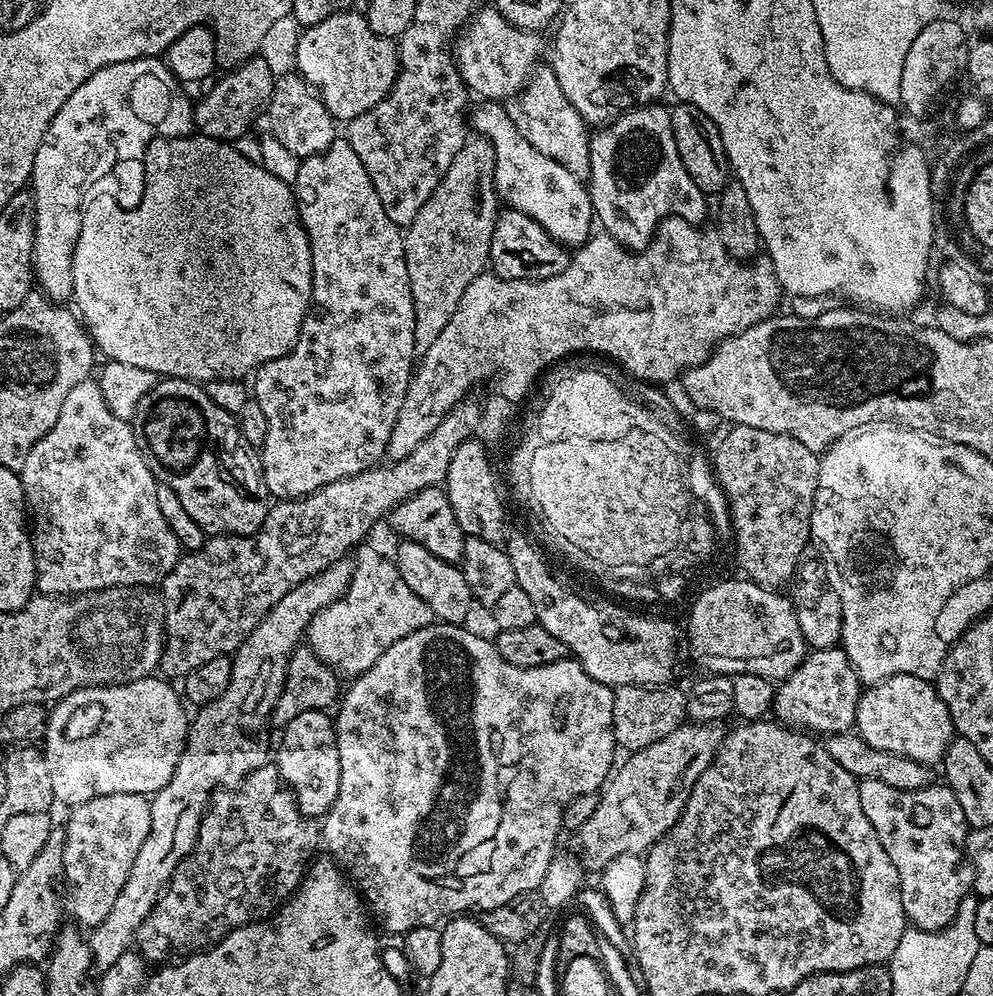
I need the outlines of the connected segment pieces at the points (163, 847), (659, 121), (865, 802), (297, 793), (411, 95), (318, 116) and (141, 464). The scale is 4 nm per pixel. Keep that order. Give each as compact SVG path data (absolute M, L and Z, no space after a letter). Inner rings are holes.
M347 559L337 560L335 564L331 564L326 570L322 570L316 576L311 576L306 582L302 582L294 590L290 590L290 594L286 594L286 598L282 598L282 602L278 602L278 606L274 606L266 614L266 618L252 631L249 636L240 643L234 655L231 657L233 666L233 676L230 678L230 684L223 691L222 696L216 701L211 701L204 707L201 707L196 713L197 716L191 717L188 725L188 742L185 744L182 754L178 758L178 766L174 770L174 774L170 778L170 782L166 782L166 786L162 786L162 790L158 790L150 800L150 834L146 834L146 842L142 842L142 850L138 850L138 858L134 858L134 866L130 866L130 878L126 878L126 886L122 886L118 898L114 898L114 906L110 910L110 914L106 914L106 918L102 922L98 922L96 928L91 929L90 935L87 937L88 949L92 952L92 963L97 969L103 970L114 966L114 962L118 962L118 958L122 958L122 954L126 954L133 947L138 930L142 926L142 922L146 922L146 918L150 914L150 910L154 910L154 906L160 901L160 895L163 894L165 888L168 887L172 880L174 870L178 870L178 866L192 855L192 849L196 847L196 839L200 833L200 818L204 815L214 793L217 790L231 790L241 784L254 770L265 767L270 760L270 748L268 752L268 728L270 729L270 721L272 713L276 711L276 704L280 701L280 696L284 692L284 681L288 678L290 665L288 659L301 647L302 641L305 639L310 622L316 614L322 611L326 606L330 606L334 601L341 599L348 590L348 583L352 581L353 565Z
M659 103L629 108L621 112L601 132L593 131L590 136L590 174L586 187L592 198L595 219L617 240L619 247L639 254L648 247L657 228L667 216L681 216L686 222L699 225L704 215L709 215L706 193L686 174L682 158L678 158L678 146L674 146L672 113Z
M859 781L862 810L866 818L870 818L870 826L874 826L882 850L890 854L890 862L894 862L894 870L898 870L907 923L927 932L946 927L966 899L963 882L952 879L960 860L962 864L964 840L970 829L954 790L939 783L918 790L894 790L894 786L886 786L886 782Z
M315 708L298 714L289 724L283 725L284 737L280 749L275 749L274 764L280 779L290 789L300 813L309 818L324 818L338 798L342 765L339 762L339 744L336 725L327 711Z
M401 63L396 81L392 89L370 110L358 114L358 118L347 121L346 138L350 146L354 146L354 154L362 158L362 166L366 166L366 174L374 182L374 190L378 190L378 198L382 198L382 207L386 210L390 222L394 222L402 230L418 218L418 210L430 202L430 194L438 190L438 182L450 170L450 162L454 162L454 154L462 150L470 128L466 123L469 111L468 96L470 89L464 85L459 72L439 72L432 64Z
M289 70L285 76L277 75L272 85L272 100L268 103L266 109L266 120L268 116L267 131L290 154L299 156L319 156L320 153L328 149L338 138L337 121L332 119L332 115L326 110L319 92L307 84L304 77L295 70Z
M89 378L78 382L70 394L66 394L66 402L62 402L62 410L58 414L58 422L47 434L26 454L24 464L18 469L20 485L24 487L24 498L30 509L30 535L32 548L36 551L36 586L45 596L76 596L80 592L101 592L104 588L139 588L141 586L159 585L179 565L182 549L178 538L166 526L166 518L162 518L162 510L158 507L158 483L156 475L148 464L148 456L142 451L138 432L127 420L118 418L110 406L106 406L106 398L102 398L102 390L95 379Z

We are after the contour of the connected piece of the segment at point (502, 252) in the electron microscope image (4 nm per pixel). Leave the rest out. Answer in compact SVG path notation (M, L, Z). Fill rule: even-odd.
M505 207L496 218L488 258L491 271L504 280L545 280L554 278L554 274L562 274L562 270L566 270L570 252L542 226L538 226L534 218Z

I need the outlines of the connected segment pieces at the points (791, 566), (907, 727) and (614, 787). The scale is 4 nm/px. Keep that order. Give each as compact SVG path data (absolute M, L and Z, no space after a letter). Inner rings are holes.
M737 424L729 427L729 432L723 433L724 441L716 448L715 454L711 457L711 466L714 469L716 482L723 488L728 498L729 514L732 515L732 535L734 537L734 545L736 544L736 560L740 563L740 568L745 577L753 580L755 584L762 585L763 588L773 590L783 589L783 584L787 585L789 581L796 575L797 568L802 563L802 557L805 555L804 547L810 544L812 540L812 527L810 526L810 518L812 517L812 507L814 506L814 498L816 497L816 488L818 487L818 470L820 469L820 456L815 452L806 450L806 446L802 446L802 442L798 442L798 438L790 438L781 432L771 432L770 430L758 430L754 426L742 426Z
M910 674L892 676L861 691L855 731L870 746L905 756L918 766L939 765L954 738L950 710L936 692L935 683Z
M685 722L666 738L658 738L645 748L635 749L624 765L611 773L599 793L600 801L593 816L581 826L579 859L589 868L602 870L614 858L644 854L657 844L678 822L694 782L702 778L702 770L710 766L716 751L724 743L725 729L720 724Z

